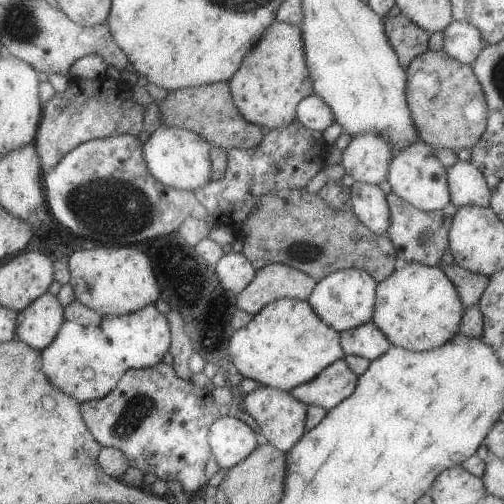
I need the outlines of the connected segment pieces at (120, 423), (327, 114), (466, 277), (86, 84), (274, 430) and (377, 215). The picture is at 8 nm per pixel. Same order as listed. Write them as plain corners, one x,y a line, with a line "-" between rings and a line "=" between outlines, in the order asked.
160,362
151,368
128,370
110,395
82,402
82,416
86,420
86,426
94,434
94,439
102,447
120,450
129,461
129,466
138,468
144,475
150,473
164,481
176,480
180,482
184,492
190,494
208,484
205,470
209,460
213,458
208,442
209,427
221,418
221,414
212,392
189,380
180,380
173,366
=
315,93
302,98
296,106
296,119
305,128
324,133
330,124
335,124
330,106
=
440,262
437,267
442,268
442,272
454,284
465,308
479,304
480,298
487,288
488,277
465,270
455,263
443,266
=
106,74
94,79
69,77
68,88
64,92
56,92
44,104
34,143
44,174
51,172
64,156
87,141
124,134
138,137
145,130
146,109
134,102
131,89
126,82
114,80
=
261,385
257,390
243,395
241,401
242,410
258,424
267,443
280,452
290,452
304,436
308,406
300,400
296,400
290,392
=
356,181
351,187
351,204
354,214
366,228
387,235
390,210
387,196
378,185

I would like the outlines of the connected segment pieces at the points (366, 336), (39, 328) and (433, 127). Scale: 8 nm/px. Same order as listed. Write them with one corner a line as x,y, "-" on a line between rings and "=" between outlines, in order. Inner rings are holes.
372,321
340,333
344,355
355,355
374,361
386,354
392,344
=
45,293
18,313
16,338
32,348
44,350
54,341
65,322
63,311
57,296
=
428,50
414,58
406,72
406,97
419,139
433,150
450,148
456,154
463,149
471,150
480,141
488,121
486,98
471,66
450,58
446,52

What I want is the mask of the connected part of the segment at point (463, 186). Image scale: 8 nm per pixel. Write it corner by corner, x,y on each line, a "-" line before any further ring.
459,161
446,168
451,203
456,207
490,206
491,193
486,178
471,161

